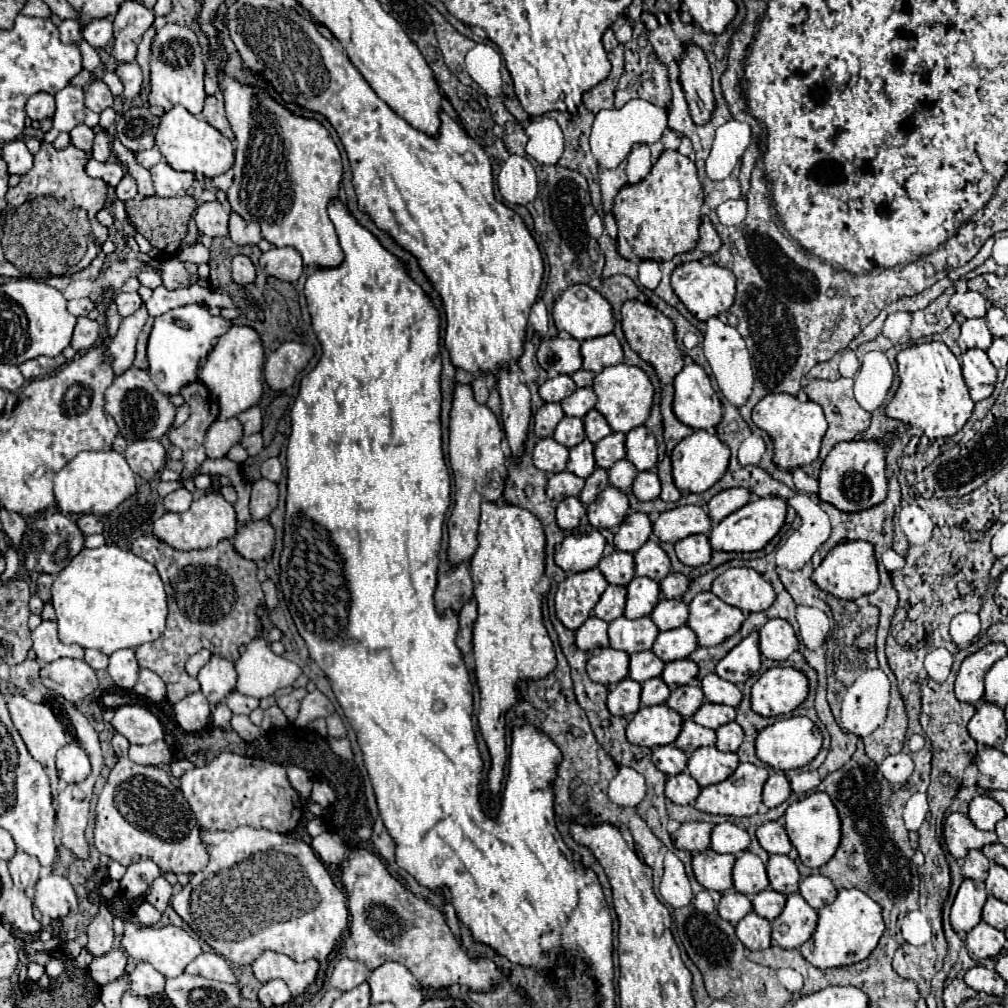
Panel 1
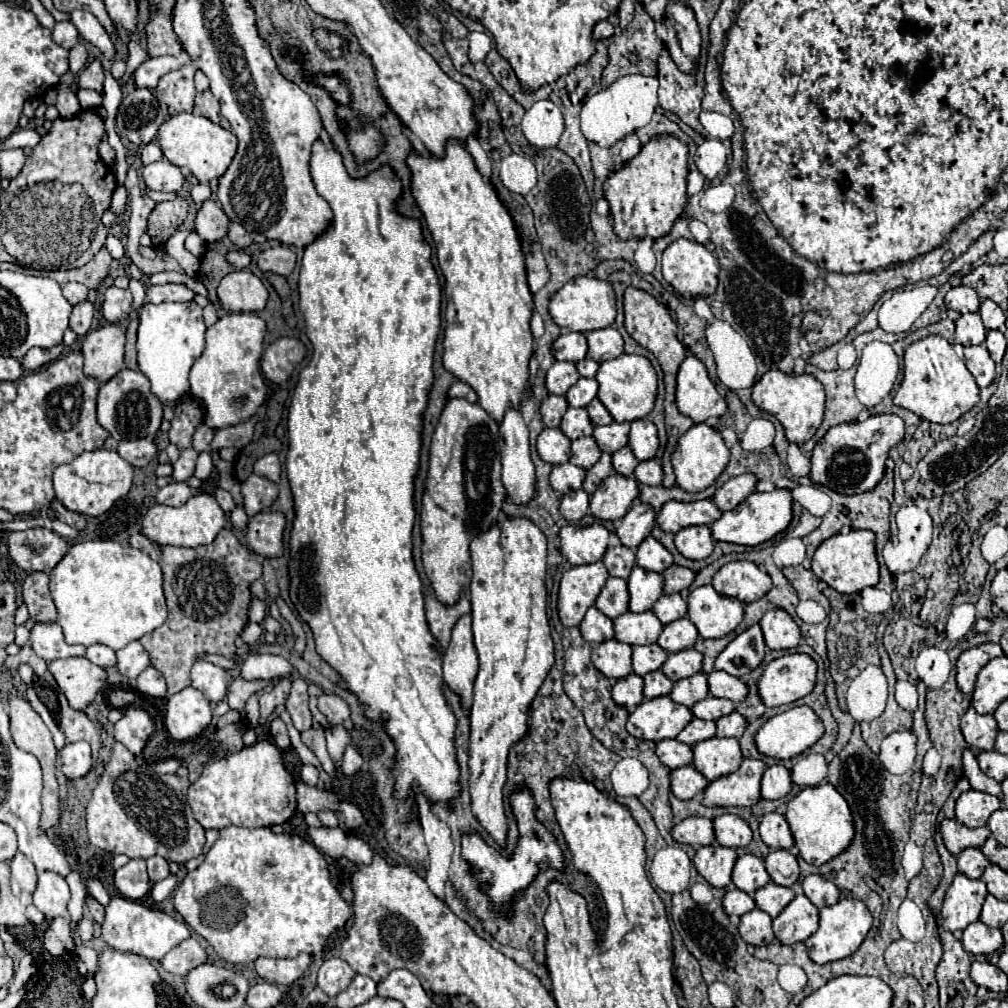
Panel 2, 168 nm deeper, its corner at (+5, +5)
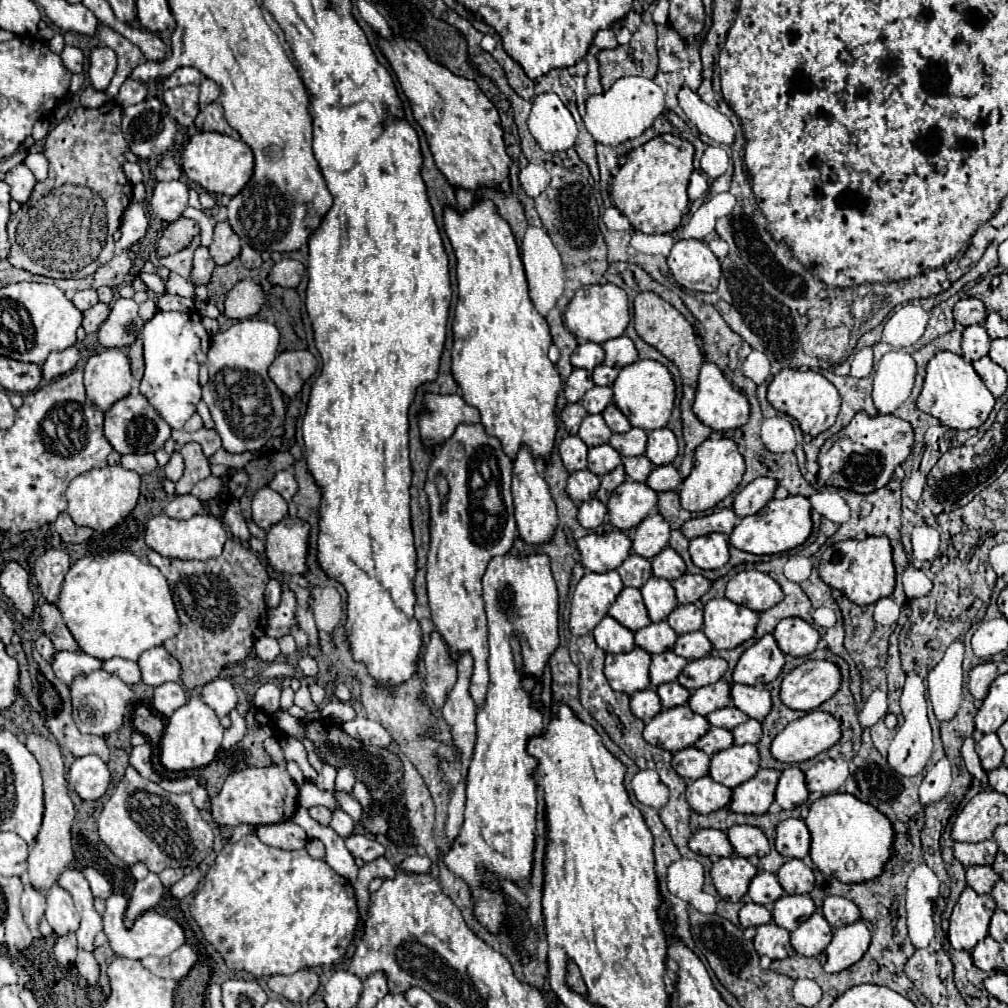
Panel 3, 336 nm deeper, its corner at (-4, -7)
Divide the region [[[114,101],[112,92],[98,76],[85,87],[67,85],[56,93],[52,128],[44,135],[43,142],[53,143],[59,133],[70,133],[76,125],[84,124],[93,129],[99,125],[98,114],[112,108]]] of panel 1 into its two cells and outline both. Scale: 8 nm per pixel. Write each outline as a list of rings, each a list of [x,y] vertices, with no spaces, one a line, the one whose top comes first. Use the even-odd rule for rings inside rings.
[[[98,76],[87,84],[85,88],[85,105],[95,115],[98,115],[106,108],[114,105],[114,96],[107,85]]]
[[[69,84],[55,96],[56,111],[52,128],[44,135],[43,142],[53,143],[59,133],[70,133],[76,125],[84,124],[93,129],[99,121],[85,105],[85,88]]]

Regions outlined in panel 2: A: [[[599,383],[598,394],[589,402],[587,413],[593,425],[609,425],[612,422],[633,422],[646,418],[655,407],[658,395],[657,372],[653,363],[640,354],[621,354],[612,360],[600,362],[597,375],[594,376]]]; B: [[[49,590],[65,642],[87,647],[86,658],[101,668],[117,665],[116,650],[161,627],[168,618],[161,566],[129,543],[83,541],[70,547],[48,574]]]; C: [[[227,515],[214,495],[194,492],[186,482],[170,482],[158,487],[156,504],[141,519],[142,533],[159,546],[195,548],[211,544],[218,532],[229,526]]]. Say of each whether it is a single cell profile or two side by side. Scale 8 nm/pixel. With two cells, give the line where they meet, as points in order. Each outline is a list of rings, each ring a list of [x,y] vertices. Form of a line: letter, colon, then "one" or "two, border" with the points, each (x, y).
A: two, border (595, 397), (610, 413), (613, 420)
B: two, border (87, 647), (92, 643), (103, 643), (115, 651)
C: two, border (195, 492), (178, 506), (156, 503)

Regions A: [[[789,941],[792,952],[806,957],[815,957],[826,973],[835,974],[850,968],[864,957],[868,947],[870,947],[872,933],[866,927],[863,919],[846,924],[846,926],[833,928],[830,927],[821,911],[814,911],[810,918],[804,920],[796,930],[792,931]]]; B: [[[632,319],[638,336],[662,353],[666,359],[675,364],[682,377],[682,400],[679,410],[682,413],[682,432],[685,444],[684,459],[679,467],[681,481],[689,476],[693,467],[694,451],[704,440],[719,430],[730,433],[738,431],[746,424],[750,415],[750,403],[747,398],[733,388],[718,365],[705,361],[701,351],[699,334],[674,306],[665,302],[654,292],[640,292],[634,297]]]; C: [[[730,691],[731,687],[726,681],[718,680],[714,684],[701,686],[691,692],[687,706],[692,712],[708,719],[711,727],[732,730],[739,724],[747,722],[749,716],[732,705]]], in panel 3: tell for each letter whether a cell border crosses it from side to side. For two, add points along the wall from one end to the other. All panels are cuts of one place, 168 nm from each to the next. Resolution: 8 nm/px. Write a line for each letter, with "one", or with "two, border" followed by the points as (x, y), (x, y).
A: two, border (833, 928), (831, 930), (831, 939), (815, 957)
B: two, border (705, 361), (699, 368), (691, 409), (712, 430)
C: two, border (731, 705), (714, 709), (704, 716)

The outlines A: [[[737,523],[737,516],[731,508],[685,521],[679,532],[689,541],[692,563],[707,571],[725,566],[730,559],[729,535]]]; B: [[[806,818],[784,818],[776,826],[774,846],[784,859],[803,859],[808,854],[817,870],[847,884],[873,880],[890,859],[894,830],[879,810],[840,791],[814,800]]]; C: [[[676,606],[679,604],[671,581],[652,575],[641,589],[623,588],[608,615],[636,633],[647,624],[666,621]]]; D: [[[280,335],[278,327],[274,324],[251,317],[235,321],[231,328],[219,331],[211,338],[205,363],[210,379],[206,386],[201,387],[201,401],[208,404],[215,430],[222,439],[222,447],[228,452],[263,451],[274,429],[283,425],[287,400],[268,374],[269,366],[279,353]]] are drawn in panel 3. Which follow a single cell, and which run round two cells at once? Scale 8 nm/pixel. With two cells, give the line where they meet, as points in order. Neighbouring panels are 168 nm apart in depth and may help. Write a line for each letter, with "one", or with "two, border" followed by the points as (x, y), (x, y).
A: two, border (728, 535), (712, 532), (698, 535), (689, 541)
B: two, border (803, 820), (810, 839), (809, 853)
C: two, border (641, 589), (640, 595), (651, 622)
D: one

